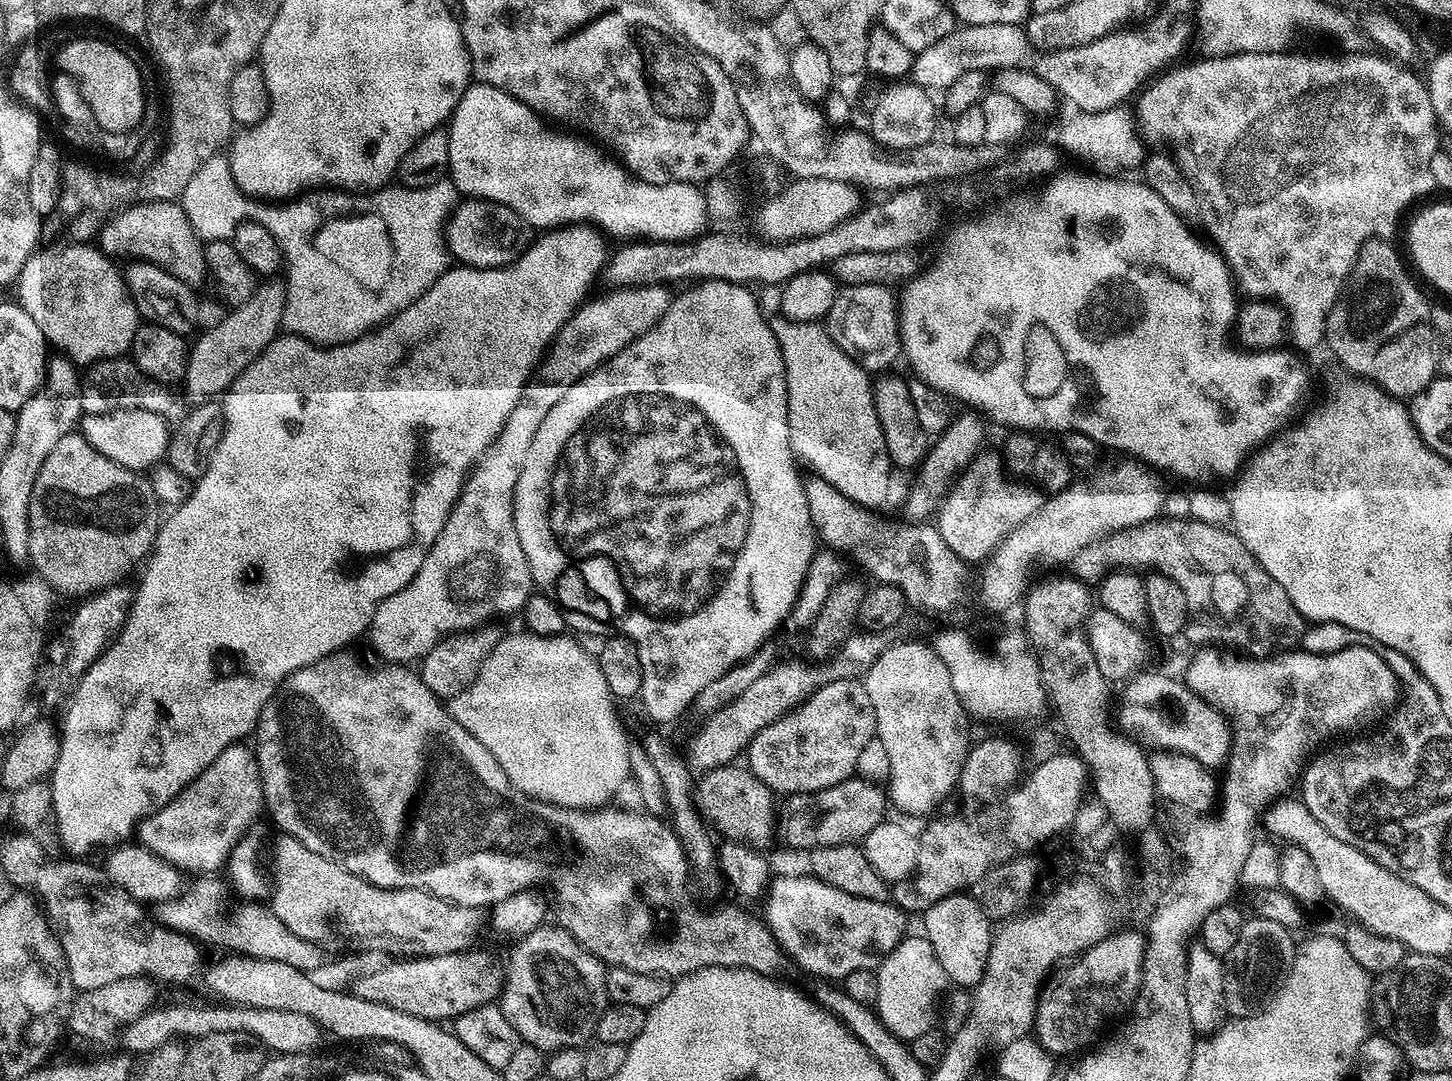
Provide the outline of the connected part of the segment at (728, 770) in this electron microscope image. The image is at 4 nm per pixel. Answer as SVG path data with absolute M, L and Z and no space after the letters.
M735 763L724 764L703 773L695 785L694 799L700 814L709 825L716 824L724 838L737 844L761 846L776 828L774 793L747 767L736 767Z

